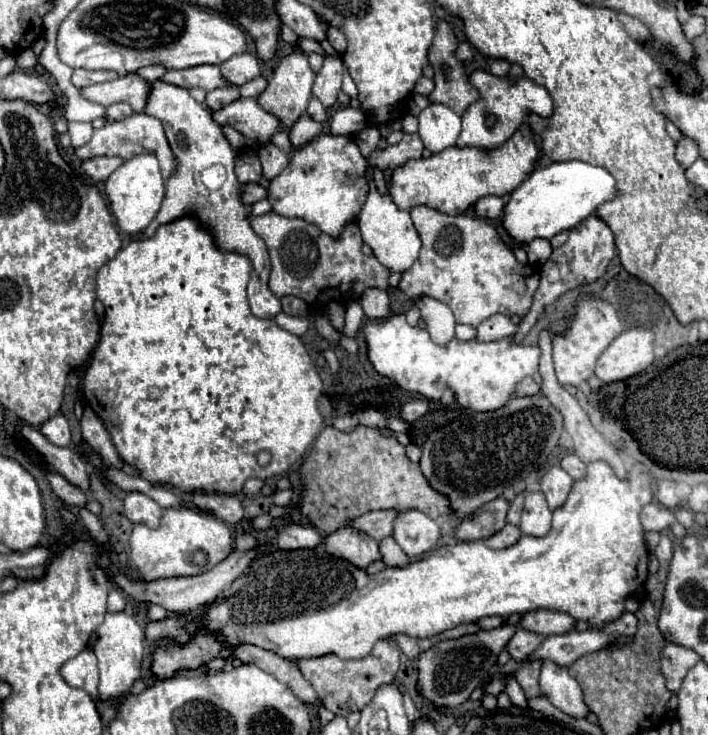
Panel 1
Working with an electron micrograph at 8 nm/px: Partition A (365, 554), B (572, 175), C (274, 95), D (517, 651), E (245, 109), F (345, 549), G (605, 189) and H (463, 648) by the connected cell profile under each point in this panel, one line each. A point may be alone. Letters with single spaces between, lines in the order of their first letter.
A F
B G
C
D
E
H

